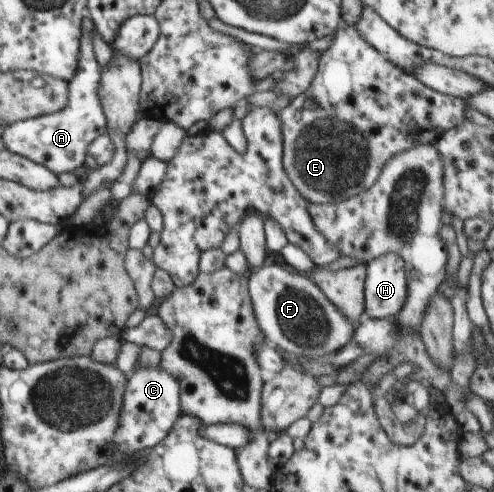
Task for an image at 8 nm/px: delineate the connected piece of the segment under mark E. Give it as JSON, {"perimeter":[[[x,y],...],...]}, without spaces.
{"perimeter":[[[341,25],[336,38],[323,51],[317,74],[308,89],[277,114],[282,124],[282,165],[287,176],[310,203],[343,202],[371,188],[382,168],[397,154],[417,145],[433,144],[447,129],[467,122],[465,101],[421,84],[371,46],[354,26]]]}

